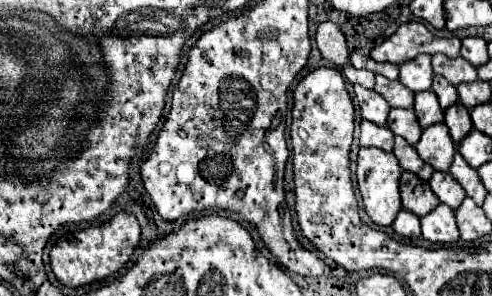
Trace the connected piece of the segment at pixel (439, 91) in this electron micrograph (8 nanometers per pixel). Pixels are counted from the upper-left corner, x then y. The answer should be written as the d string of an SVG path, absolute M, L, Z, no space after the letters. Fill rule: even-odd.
M434 76L432 90L436 92L442 110L446 110L448 106L456 104L456 100L458 100L458 92L456 92L456 88L454 88L454 86L444 78L444 76Z

